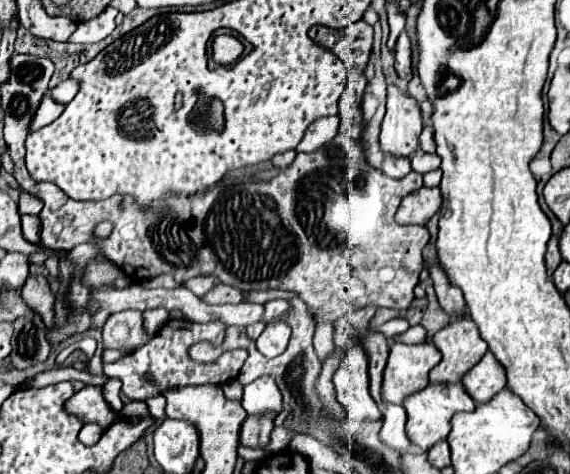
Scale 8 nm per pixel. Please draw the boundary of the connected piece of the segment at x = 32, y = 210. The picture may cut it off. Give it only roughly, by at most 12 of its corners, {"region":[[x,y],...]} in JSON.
{"region":[[21,192],[19,212],[39,216],[43,204],[35,196]]}

